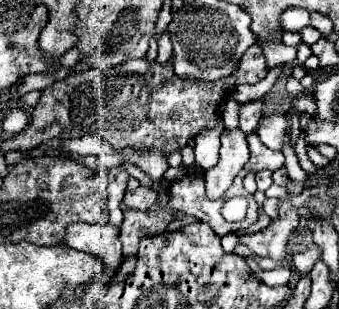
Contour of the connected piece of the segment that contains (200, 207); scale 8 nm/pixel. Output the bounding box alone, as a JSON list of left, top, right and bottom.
[157,173,259,237]

